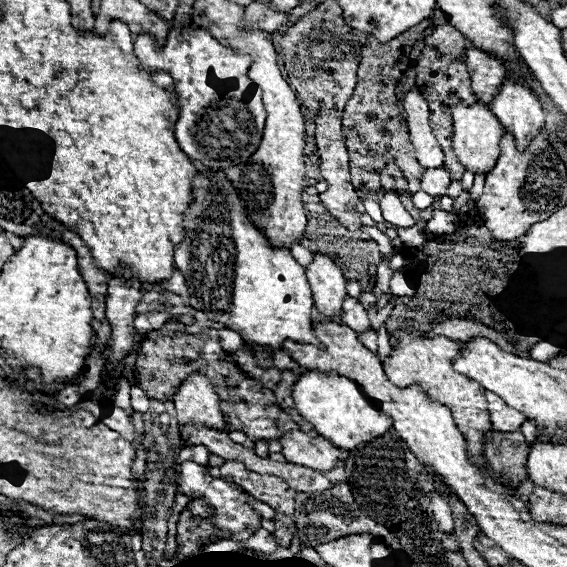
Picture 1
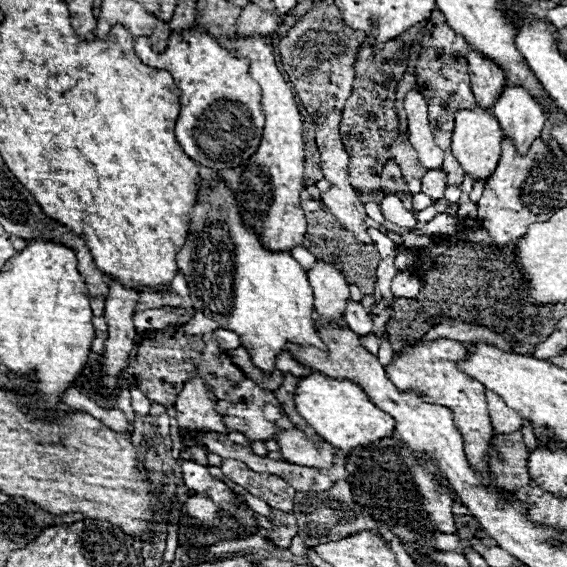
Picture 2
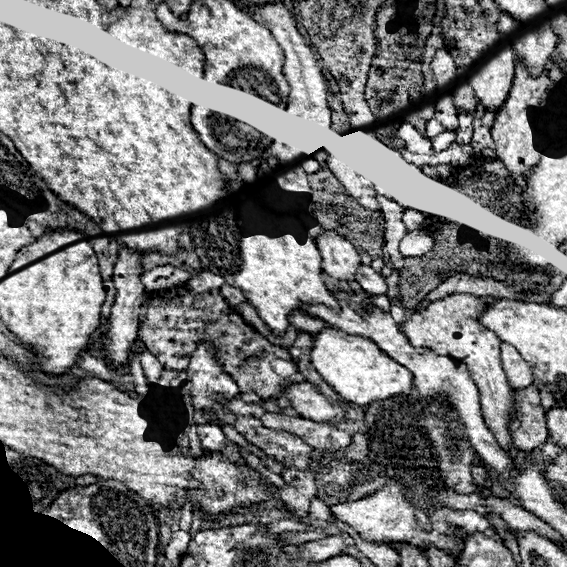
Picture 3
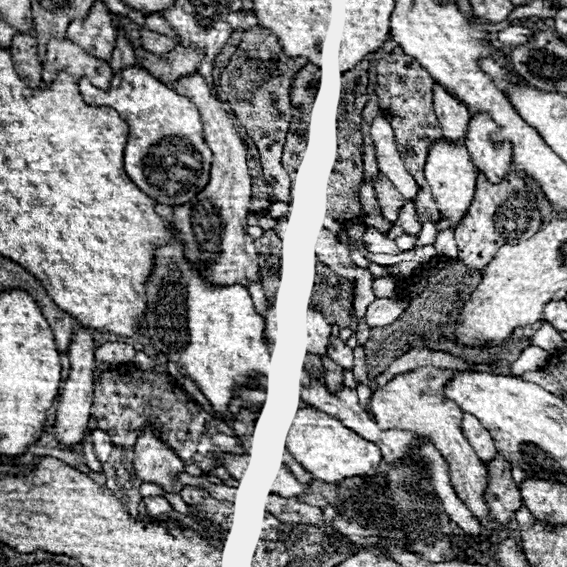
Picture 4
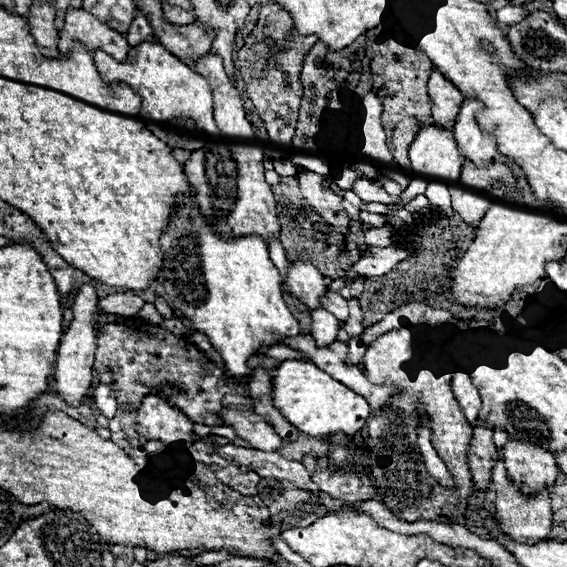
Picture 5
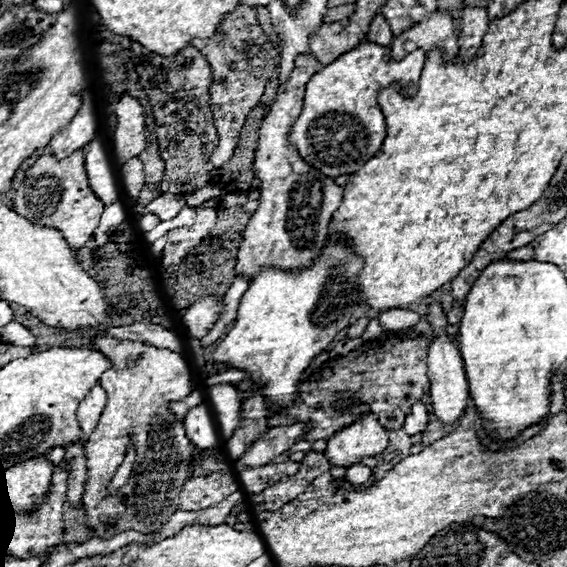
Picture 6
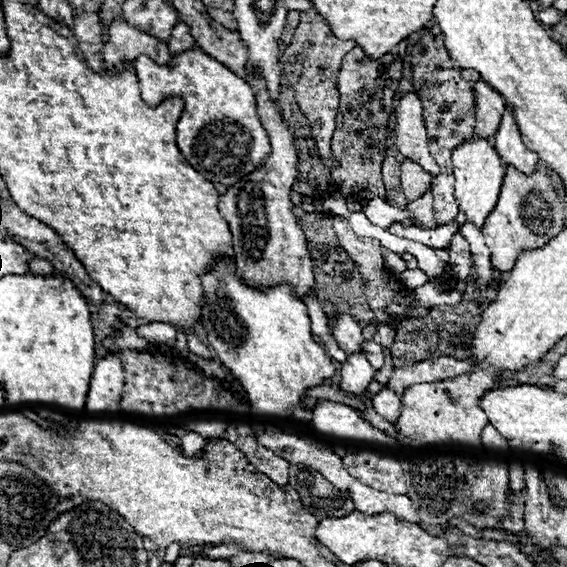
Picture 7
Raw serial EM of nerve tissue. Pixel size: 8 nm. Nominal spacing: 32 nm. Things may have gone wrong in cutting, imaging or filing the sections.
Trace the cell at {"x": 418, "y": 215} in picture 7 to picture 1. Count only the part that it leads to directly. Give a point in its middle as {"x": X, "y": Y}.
{"x": 435, "y": 182}

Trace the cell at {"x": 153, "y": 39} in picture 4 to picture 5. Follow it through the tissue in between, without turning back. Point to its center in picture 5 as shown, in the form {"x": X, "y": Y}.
{"x": 173, "y": 13}

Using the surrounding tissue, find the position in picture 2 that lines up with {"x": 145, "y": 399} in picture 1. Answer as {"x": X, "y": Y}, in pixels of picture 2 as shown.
{"x": 145, "y": 399}

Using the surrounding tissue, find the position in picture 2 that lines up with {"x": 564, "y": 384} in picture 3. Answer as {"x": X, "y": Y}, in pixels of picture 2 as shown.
{"x": 548, "y": 431}

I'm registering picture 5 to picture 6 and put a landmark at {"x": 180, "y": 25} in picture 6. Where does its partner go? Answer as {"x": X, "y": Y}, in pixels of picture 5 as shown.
{"x": 324, "y": 21}

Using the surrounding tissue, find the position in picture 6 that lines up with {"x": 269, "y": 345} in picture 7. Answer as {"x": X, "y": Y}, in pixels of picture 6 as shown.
{"x": 281, "y": 330}

